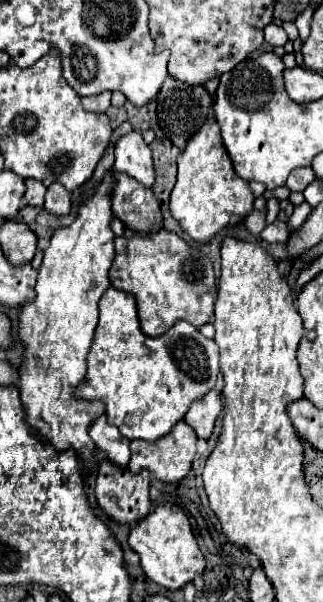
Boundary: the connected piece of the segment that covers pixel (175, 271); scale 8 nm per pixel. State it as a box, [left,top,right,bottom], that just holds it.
[109,230,217,338]

